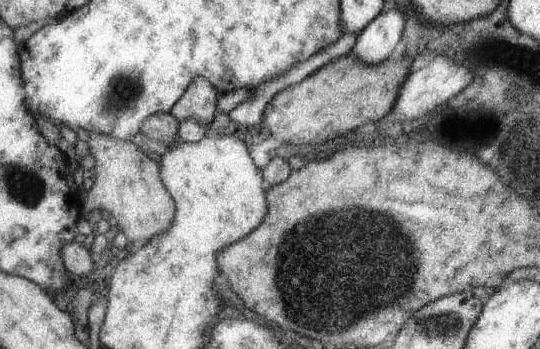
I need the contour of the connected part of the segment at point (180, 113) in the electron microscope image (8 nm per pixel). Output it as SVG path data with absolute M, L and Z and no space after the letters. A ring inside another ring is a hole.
M193 79L173 104L170 114L181 123L193 119L201 125L209 125L213 119L217 94L205 79Z

